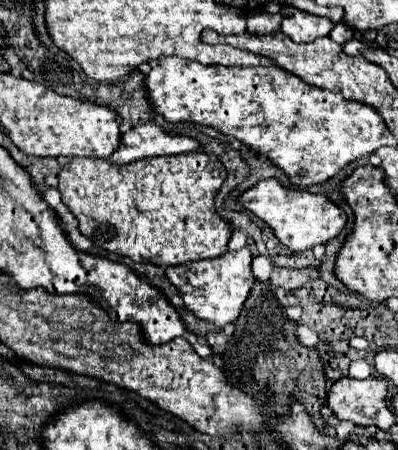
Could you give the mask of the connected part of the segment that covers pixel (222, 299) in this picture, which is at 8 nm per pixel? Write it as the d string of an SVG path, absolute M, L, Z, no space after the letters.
M243 247L239 251L227 251L217 259L199 259L167 267L165 275L179 291L183 307L187 311L191 311L199 319L211 321L217 327L225 327L227 323L233 323L239 317L241 307L255 283L251 273L251 259L253 259L251 251Z

